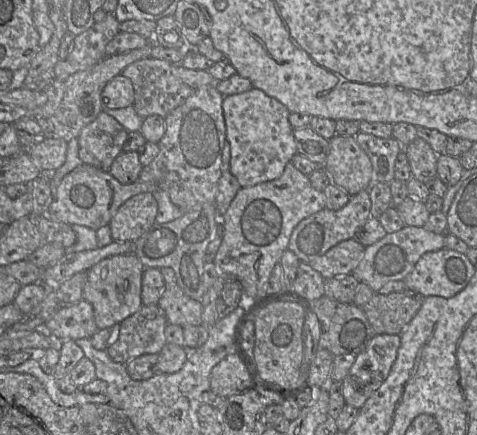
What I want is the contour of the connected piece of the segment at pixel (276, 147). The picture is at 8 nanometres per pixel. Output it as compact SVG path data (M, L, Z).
M253 87L243 93L224 96L222 109L226 140L230 143L231 150L229 172L237 179L241 188L279 178L287 163L297 153L287 107Z

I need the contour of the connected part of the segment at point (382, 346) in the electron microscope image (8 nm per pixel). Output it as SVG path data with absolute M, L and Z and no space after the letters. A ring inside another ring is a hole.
M381 334L370 339L342 381L346 404L356 409L363 406L388 377L399 346L400 335Z

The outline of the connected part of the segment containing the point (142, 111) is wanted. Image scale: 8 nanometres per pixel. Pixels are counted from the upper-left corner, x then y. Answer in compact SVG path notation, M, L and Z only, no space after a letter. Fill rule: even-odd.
M145 58L137 60L123 69L121 74L132 81L134 87L133 106L141 118L145 119L151 115L165 118L193 93L194 89L172 73L173 65L167 60Z

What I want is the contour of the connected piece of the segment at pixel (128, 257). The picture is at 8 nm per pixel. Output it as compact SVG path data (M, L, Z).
M120 254L105 258L86 272L83 300L93 308L94 319L100 329L118 326L142 306L142 276L145 267L134 254Z

